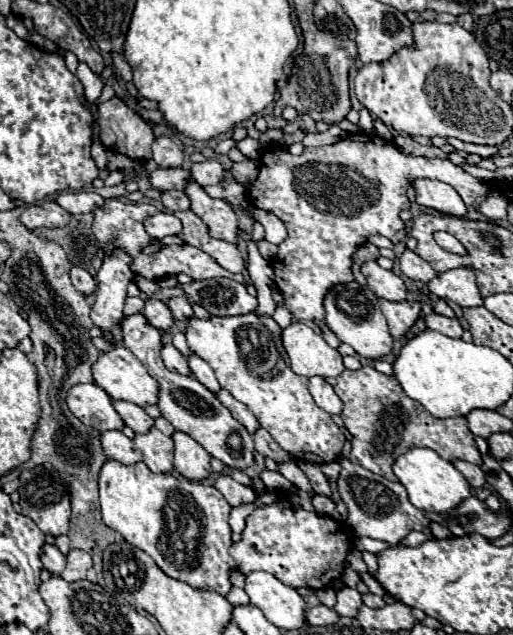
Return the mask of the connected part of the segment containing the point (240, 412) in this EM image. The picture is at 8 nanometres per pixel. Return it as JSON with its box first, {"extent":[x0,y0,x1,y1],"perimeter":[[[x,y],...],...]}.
{"extent":[215,389,259,433],"perimeter":[[[221,389],[215,397],[217,397],[217,399],[219,399],[219,401],[233,413],[233,417],[235,417],[239,423],[243,423],[243,425],[247,427],[249,433],[255,433],[255,429],[259,429],[259,421],[255,419],[255,415],[251,415],[251,411],[247,409],[247,405],[239,403],[229,391]]]}

